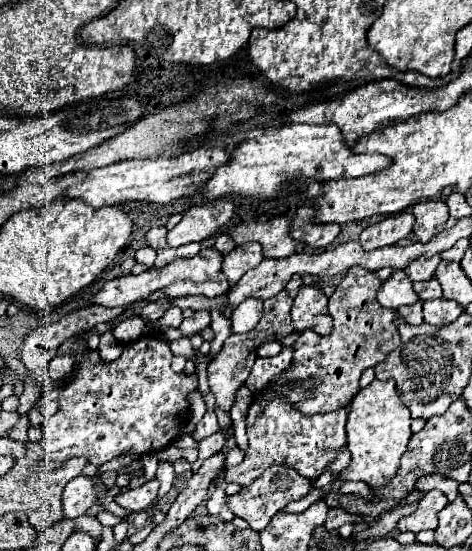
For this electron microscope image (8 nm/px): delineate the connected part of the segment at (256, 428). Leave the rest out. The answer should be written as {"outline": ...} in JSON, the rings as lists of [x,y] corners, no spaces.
{"outline":[[[259,394],[255,396],[255,404],[249,408],[249,414],[247,414],[247,436],[249,436],[249,450],[245,452],[245,458],[241,464],[233,466],[233,468],[227,468],[227,482],[237,482],[241,486],[247,486],[251,484],[259,474],[261,470],[265,470],[267,466],[271,466],[273,462],[275,464],[287,464],[287,466],[293,466],[301,476],[313,480],[317,476],[321,476],[323,468],[327,466],[327,462],[331,462],[335,458],[335,448],[343,448],[347,438],[345,438],[345,422],[347,422],[347,410],[337,410],[335,414],[313,414],[313,416],[303,416],[299,414],[299,410],[295,410],[289,402],[285,400],[273,400],[271,404],[265,406],[265,410],[259,410],[257,406],[257,398]]]}

